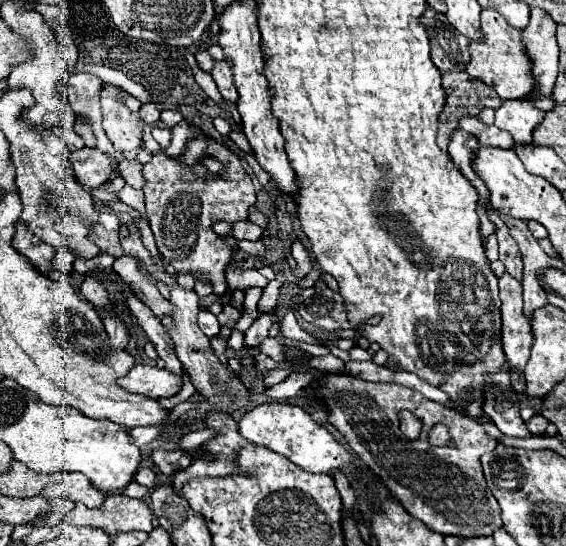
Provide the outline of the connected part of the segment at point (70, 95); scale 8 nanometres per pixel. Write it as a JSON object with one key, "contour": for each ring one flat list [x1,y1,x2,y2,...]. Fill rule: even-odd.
{"contour":[[72,73,62,81,60,91,76,113,86,115,90,119,94,135,96,135,96,147,122,162,123,152,112,147,112,143,106,139,104,129,102,129,102,111,100,111,100,101,98,101,100,87,104,87,104,81,100,77,92,73]]}

